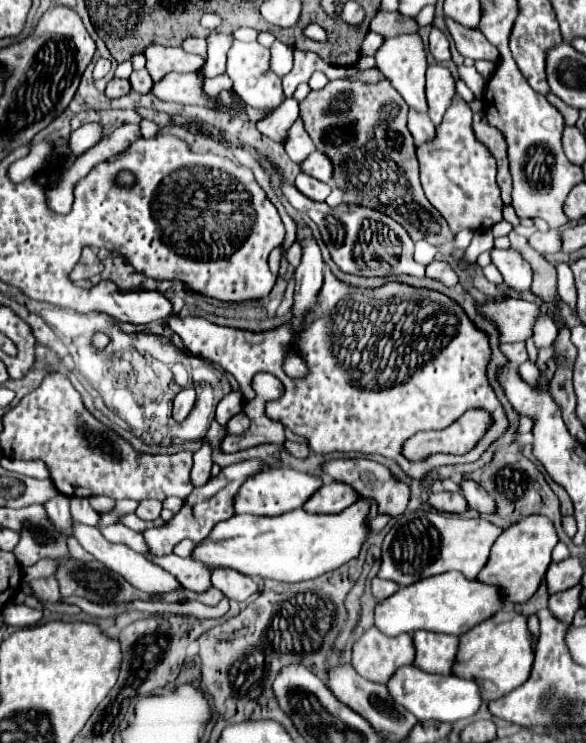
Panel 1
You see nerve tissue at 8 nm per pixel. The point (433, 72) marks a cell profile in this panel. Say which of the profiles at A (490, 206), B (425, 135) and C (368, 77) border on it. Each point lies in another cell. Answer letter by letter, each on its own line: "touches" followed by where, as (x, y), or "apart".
A: touches (446, 110)
B: touches (430, 120)
C: apart

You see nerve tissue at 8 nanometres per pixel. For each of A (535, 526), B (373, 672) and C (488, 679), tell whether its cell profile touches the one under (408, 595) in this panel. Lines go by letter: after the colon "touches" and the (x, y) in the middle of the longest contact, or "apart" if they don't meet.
A: touches (496, 585)
B: touches (389, 635)
C: touches (484, 619)

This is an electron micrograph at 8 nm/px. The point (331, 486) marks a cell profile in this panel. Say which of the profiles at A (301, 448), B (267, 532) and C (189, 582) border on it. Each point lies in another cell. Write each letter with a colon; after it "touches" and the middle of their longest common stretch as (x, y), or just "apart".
A: apart
B: touches (330, 513)
C: apart

